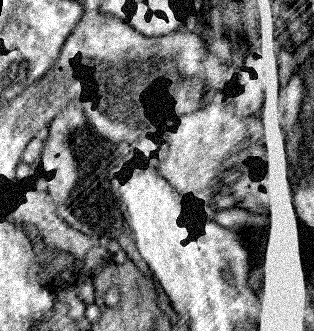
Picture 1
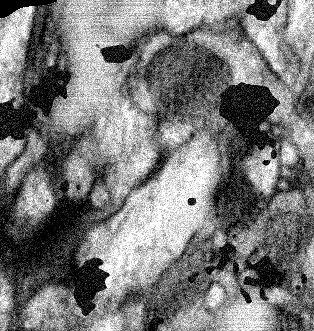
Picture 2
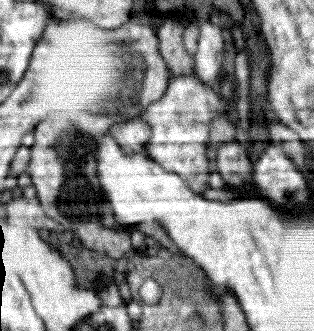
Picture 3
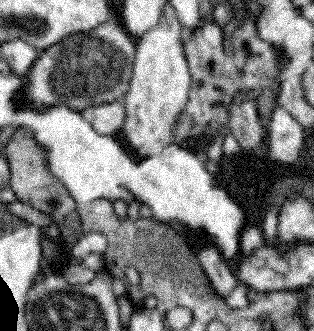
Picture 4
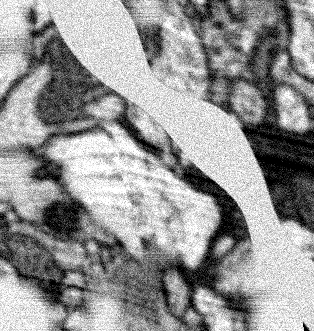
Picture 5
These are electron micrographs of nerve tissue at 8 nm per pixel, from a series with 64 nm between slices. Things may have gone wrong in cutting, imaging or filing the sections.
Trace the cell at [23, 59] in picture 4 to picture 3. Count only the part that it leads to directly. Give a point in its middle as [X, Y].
[22, 24]

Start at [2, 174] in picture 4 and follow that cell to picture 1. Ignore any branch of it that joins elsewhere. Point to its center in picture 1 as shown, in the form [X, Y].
[34, 152]

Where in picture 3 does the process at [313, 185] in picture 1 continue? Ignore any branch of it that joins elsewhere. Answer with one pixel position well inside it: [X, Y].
[277, 178]

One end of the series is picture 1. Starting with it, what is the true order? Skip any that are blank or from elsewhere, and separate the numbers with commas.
1, 3, 2, 5, 4

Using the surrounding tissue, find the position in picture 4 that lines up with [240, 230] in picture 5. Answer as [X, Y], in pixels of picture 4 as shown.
[273, 230]

